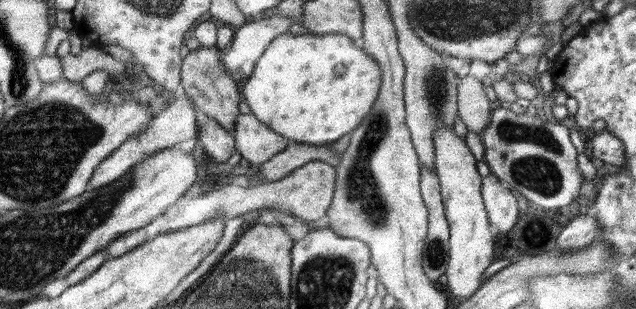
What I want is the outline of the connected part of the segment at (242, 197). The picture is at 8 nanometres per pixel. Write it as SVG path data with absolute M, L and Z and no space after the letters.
M311 160L309 163L297 167L289 175L275 182L251 183L248 187L232 183L225 185L222 189L209 191L209 193L205 193L205 195L200 194L197 197L191 196L190 192L186 191L173 205L168 207L163 215L159 215L159 217L156 217L149 225L144 227L147 240L152 240L160 234L191 227L191 225L201 225L201 223L213 221L217 217L227 221L238 215L263 207L285 211L287 214L291 213L293 217L301 218L308 222L317 221L317 219L327 215L327 210L331 206L335 177L335 166L321 160Z

